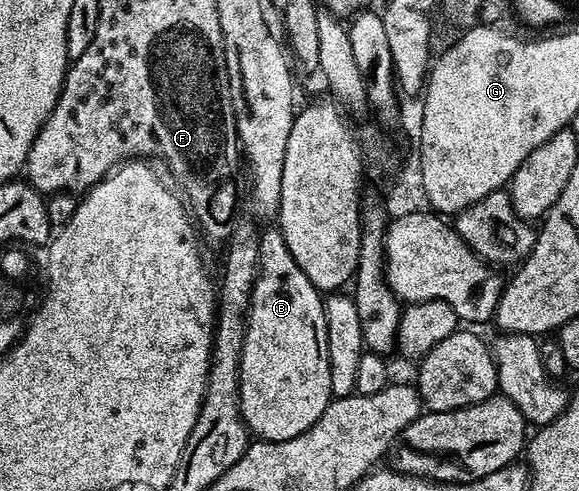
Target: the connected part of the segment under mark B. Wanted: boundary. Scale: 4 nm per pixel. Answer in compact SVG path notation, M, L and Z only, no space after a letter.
M274 226L267 228L270 229L261 233L258 242L258 277L254 280L250 313L246 319L244 350L240 358L238 407L242 410L243 424L257 439L287 440L310 429L320 414L324 414L332 399L328 378L326 305L323 293L312 286L312 282L308 282L308 274L296 266L281 232Z

